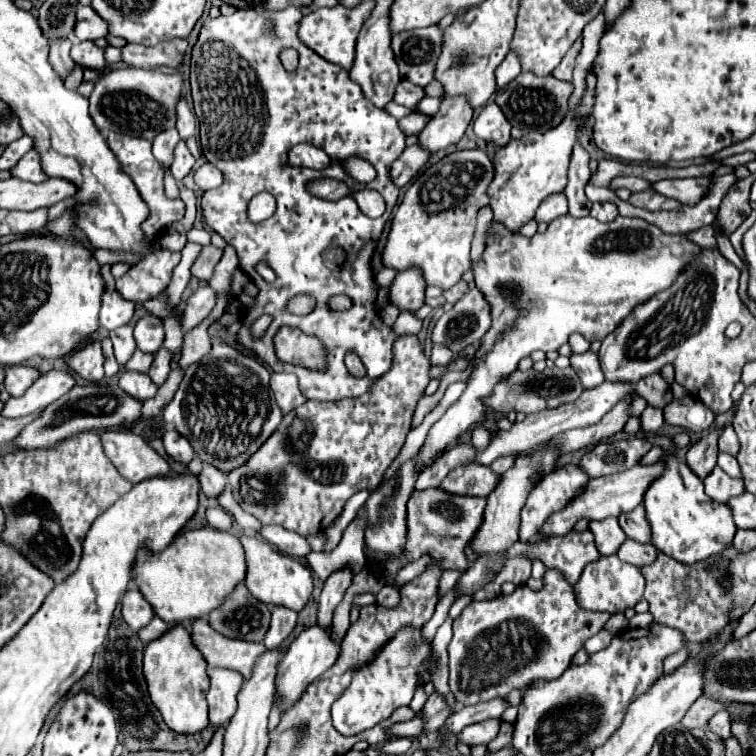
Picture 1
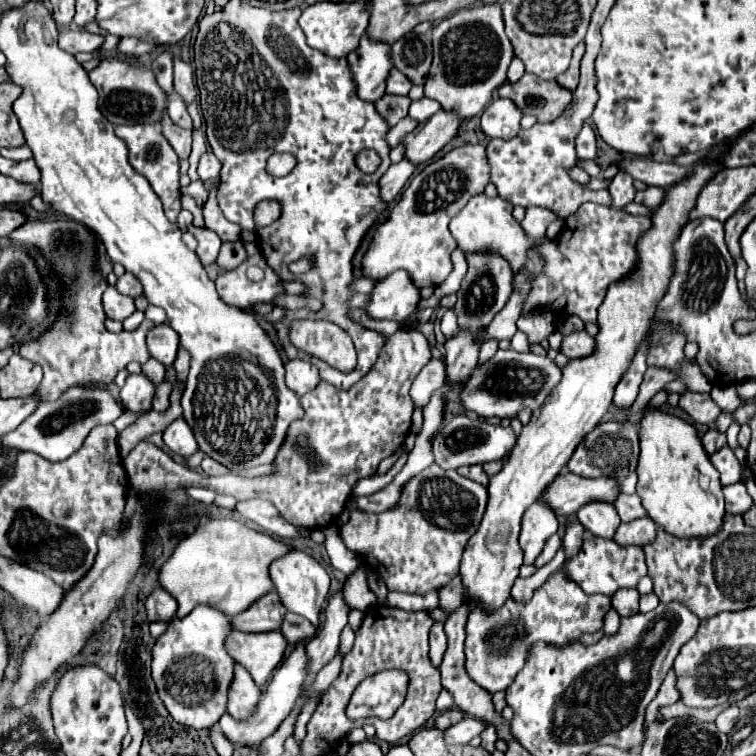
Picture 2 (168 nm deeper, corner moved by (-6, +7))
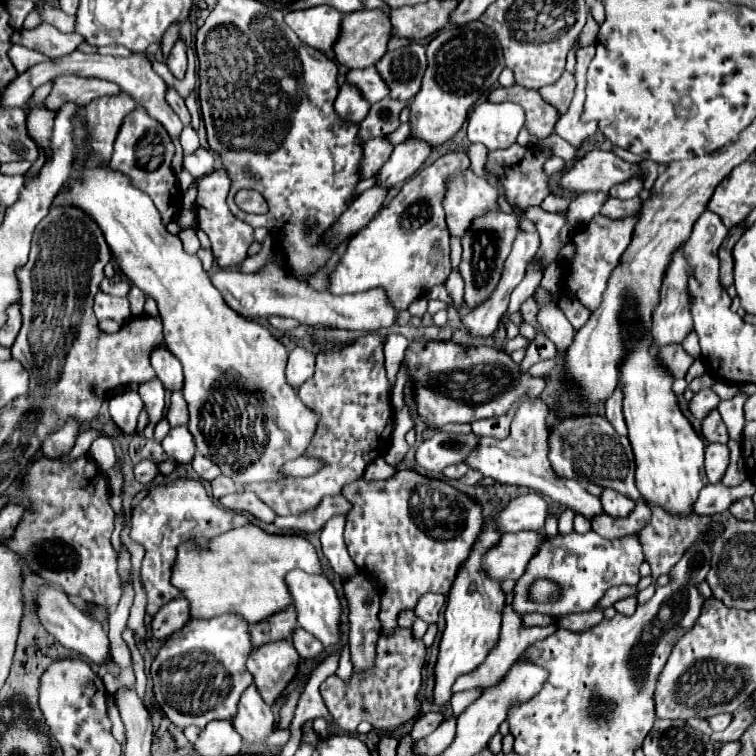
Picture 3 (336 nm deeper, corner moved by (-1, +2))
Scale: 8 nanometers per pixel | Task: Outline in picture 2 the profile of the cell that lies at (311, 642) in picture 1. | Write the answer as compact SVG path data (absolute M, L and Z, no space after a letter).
M301 642L287 658L285 662L277 668L277 672L273 672L269 684L263 690L261 696L261 704L257 708L257 716L251 716L249 720L233 720L229 714L221 716L219 726L223 730L223 734L227 736L227 740L235 746L239 744L259 744L265 736L271 736L277 730L277 724L281 724L281 720L285 720L285 716L289 714L289 708L293 708L299 692L301 692L301 684L305 678L305 668L307 668L307 656L305 656L305 642Z

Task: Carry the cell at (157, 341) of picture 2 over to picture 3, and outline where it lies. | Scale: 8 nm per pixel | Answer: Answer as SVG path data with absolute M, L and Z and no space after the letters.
M160 345L160 349L152 349L150 361L152 361L152 367L156 371L156 377L162 381L162 385L168 391L182 389L182 381L184 381L182 365L164 345Z

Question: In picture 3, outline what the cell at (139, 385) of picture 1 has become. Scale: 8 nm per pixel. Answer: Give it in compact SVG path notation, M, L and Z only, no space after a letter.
M132 389L110 397L110 415L124 433L134 433L142 407L144 405L140 401L140 395Z

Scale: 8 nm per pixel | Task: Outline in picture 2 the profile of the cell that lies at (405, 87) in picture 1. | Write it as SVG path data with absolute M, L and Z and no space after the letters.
M393 68L393 72L389 72L387 80L385 80L387 94L407 94L411 90L413 84L409 84L409 80L405 80L405 76L401 76L401 72L397 72L397 68Z

